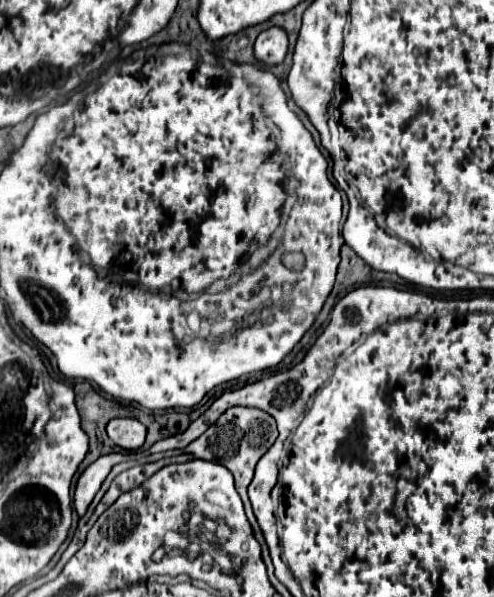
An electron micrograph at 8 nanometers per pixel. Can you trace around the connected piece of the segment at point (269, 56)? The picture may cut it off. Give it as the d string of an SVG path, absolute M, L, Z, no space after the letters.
M280 27L262 31L254 45L254 55L264 65L280 65L288 51L288 35Z

